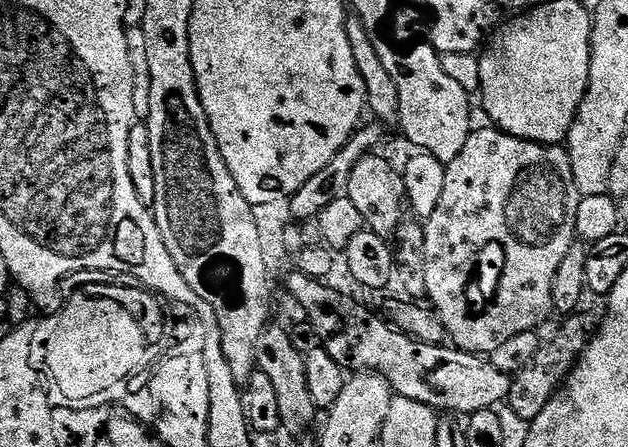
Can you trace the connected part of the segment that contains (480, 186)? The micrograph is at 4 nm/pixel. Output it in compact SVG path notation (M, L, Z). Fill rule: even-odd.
M488 126L470 131L467 138L467 146L463 146L463 151L459 158L450 162L445 173L447 183L443 185L443 195L439 198L439 206L435 206L435 214L431 214L424 221L425 226L425 290L424 295L429 296L428 303L437 312L438 318L445 324L445 331L451 337L452 343L458 348L463 348L467 352L478 354L491 354L507 338L515 338L515 334L528 332L534 327L533 319L546 307L550 307L553 298L553 283L555 274L559 270L559 262L567 258L567 250L575 242L577 227L575 218L579 214L579 202L581 201L581 191L575 186L575 174L571 168L571 158L568 151L561 144L537 144L535 141L524 140L501 131L496 126Z

